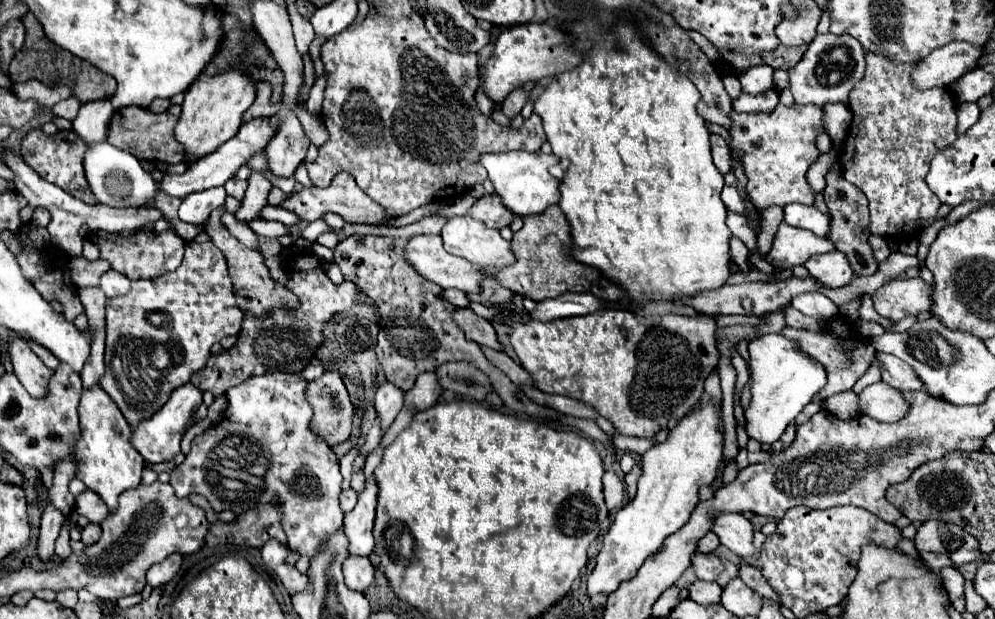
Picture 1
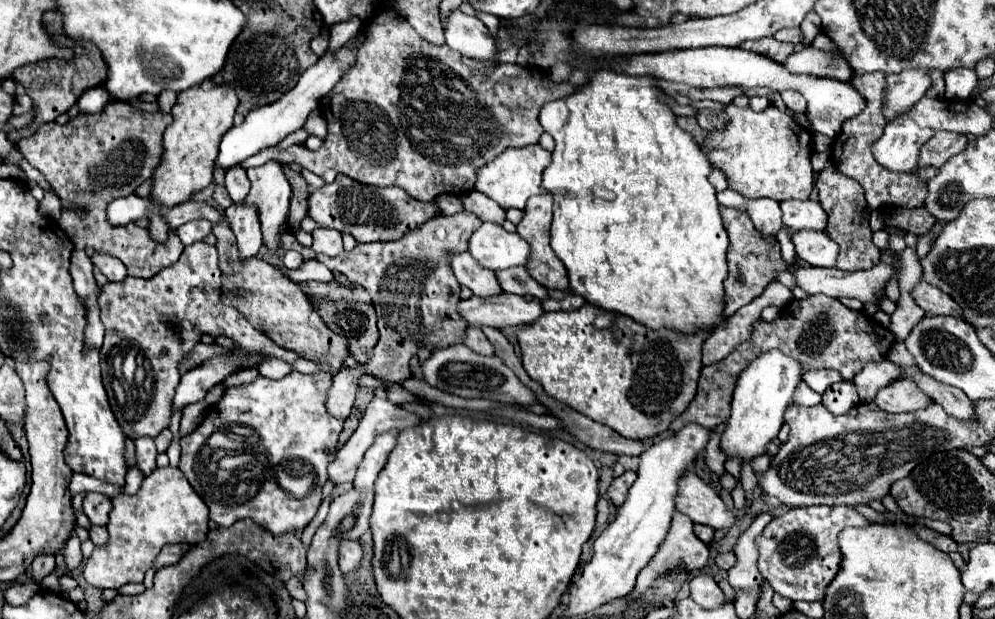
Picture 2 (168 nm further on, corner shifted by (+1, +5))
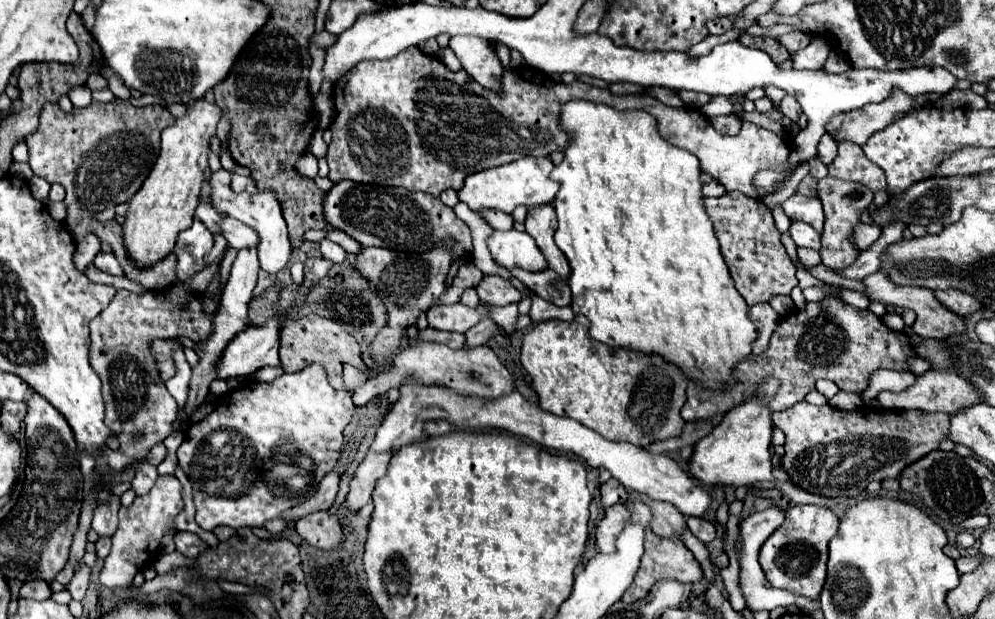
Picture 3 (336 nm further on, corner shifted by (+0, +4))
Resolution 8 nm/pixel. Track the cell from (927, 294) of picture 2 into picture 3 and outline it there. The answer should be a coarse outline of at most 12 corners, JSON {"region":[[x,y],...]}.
{"region":[[935,291],[935,299],[955,315],[969,317],[979,303],[963,291]]}

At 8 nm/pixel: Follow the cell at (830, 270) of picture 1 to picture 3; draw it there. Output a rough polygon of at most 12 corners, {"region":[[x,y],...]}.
{"region":[[793,221],[789,233],[797,247],[821,249],[821,235]]}

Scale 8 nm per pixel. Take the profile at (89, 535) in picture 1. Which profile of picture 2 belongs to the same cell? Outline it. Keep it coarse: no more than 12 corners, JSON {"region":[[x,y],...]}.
{"region":[[90,528],[90,540],[94,546],[104,546],[108,542],[108,530]]}

